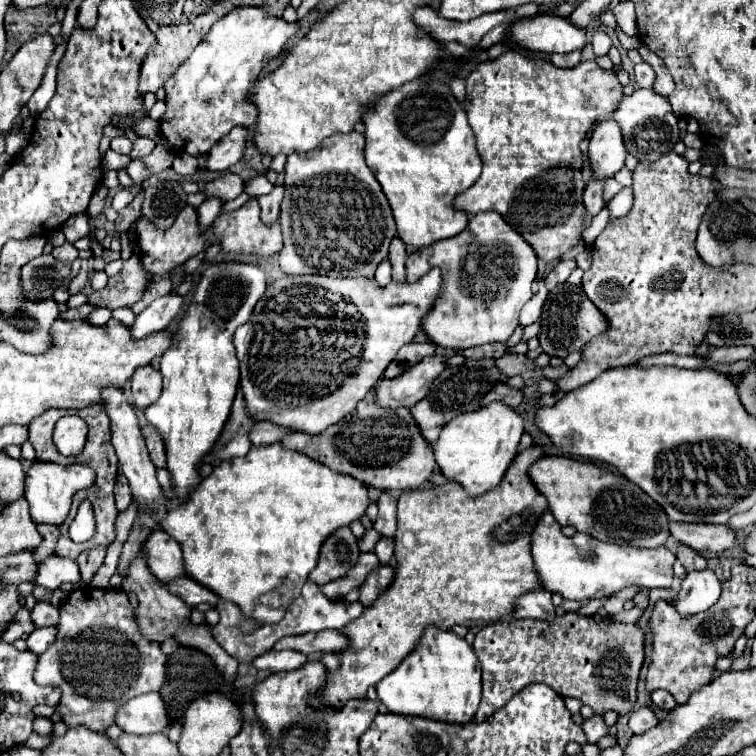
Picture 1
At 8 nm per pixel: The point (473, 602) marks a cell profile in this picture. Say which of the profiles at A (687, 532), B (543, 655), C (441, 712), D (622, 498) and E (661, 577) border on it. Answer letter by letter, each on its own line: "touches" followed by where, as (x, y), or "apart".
A: apart
B: touches (493, 623)
C: touches (412, 651)
D: touches (535, 484)
E: touches (531, 550)

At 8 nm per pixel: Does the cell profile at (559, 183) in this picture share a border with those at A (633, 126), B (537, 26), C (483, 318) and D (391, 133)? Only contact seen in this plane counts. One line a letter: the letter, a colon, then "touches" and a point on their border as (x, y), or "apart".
A: touches (617, 107)
B: touches (525, 51)
C: touches (511, 227)
D: touches (480, 160)

